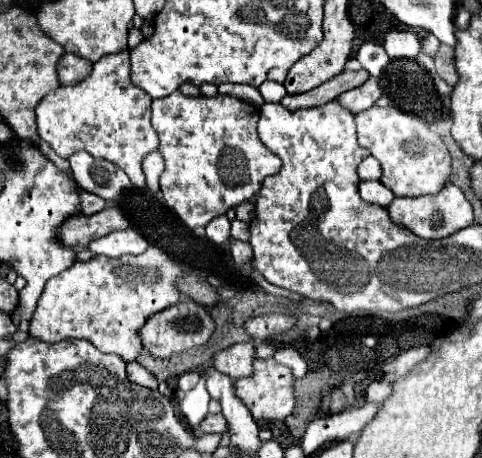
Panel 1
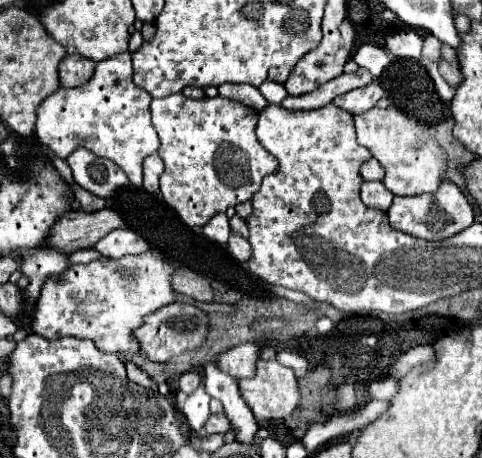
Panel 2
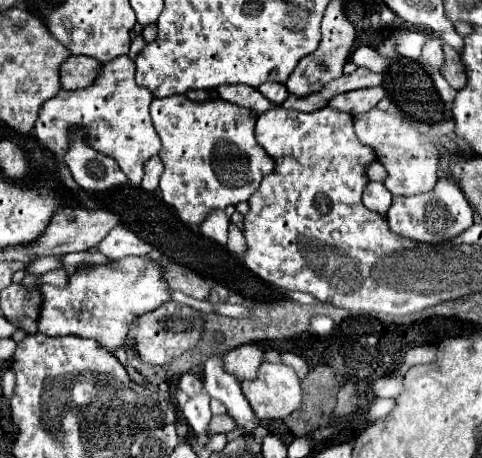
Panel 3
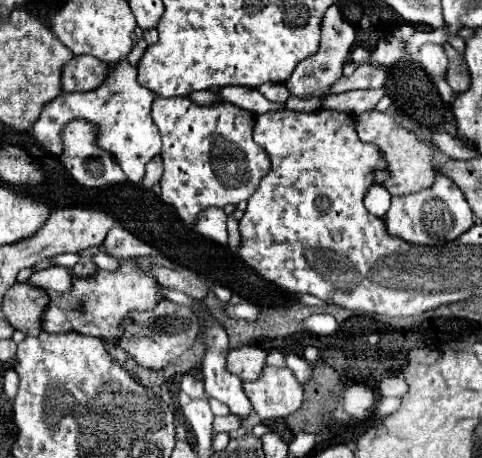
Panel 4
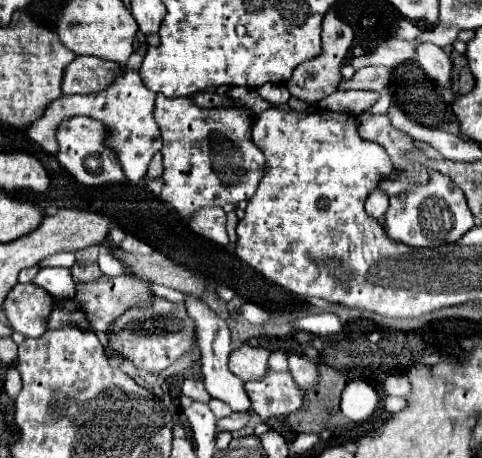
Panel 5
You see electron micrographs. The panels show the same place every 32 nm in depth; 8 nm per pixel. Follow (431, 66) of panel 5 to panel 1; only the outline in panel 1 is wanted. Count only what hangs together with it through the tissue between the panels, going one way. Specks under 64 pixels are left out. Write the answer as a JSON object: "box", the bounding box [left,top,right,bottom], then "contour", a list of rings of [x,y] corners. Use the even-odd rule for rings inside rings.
{"box":[422,34,440,58],"contour":[[[428,34],[428,36],[422,40],[422,52],[424,52],[426,56],[430,56],[430,58],[436,56],[438,46],[440,46],[440,42],[438,42],[436,36],[432,36],[432,34]]]}

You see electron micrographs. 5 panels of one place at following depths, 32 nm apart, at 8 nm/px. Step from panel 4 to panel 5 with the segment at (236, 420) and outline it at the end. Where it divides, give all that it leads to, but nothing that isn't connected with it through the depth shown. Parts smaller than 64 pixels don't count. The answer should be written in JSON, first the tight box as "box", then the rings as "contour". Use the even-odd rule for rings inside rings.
{"box":[218,410,250,432],"contour":[[[250,410],[248,412],[234,412],[228,418],[218,420],[218,430],[234,432],[234,430],[240,430],[240,428],[248,426],[248,422],[250,422]]]}

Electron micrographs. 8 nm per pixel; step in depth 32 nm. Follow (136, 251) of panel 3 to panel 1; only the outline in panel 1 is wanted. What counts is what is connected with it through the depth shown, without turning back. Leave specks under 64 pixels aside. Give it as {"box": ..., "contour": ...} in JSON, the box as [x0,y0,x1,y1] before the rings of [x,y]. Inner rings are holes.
{"box":[88,230,148,256],"contour":[[[114,230],[104,238],[94,240],[88,246],[94,254],[104,254],[104,256],[124,256],[124,254],[142,254],[148,248],[148,242],[134,230]]]}

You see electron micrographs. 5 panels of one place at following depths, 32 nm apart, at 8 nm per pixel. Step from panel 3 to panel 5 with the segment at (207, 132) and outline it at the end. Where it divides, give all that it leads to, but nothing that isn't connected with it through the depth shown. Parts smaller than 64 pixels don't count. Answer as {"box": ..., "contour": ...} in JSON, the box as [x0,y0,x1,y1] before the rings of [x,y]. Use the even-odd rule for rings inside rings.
{"box":[154,96,264,220],"contour":[[[158,96],[154,118],[164,140],[160,152],[164,156],[162,178],[166,184],[160,196],[164,202],[172,204],[184,220],[204,206],[236,206],[256,192],[264,174],[264,156],[252,142],[252,122],[242,110],[206,110],[196,106],[190,98]]]}

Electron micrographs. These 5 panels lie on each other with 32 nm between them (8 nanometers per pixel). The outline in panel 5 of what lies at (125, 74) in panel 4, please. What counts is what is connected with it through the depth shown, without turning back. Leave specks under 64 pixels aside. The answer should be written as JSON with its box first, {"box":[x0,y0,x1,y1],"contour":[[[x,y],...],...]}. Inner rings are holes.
{"box":[24,68,162,184],"contour":[[[124,68],[124,72],[112,82],[112,88],[106,88],[104,92],[88,94],[88,96],[60,96],[46,108],[44,116],[34,120],[24,132],[30,140],[40,144],[46,152],[54,154],[56,152],[56,128],[60,120],[70,118],[70,116],[80,116],[80,114],[96,118],[106,124],[108,128],[106,144],[120,156],[120,164],[122,164],[126,178],[136,184],[146,178],[152,156],[162,148],[160,128],[152,116],[154,102],[156,102],[156,94],[144,86],[138,72]]]}

